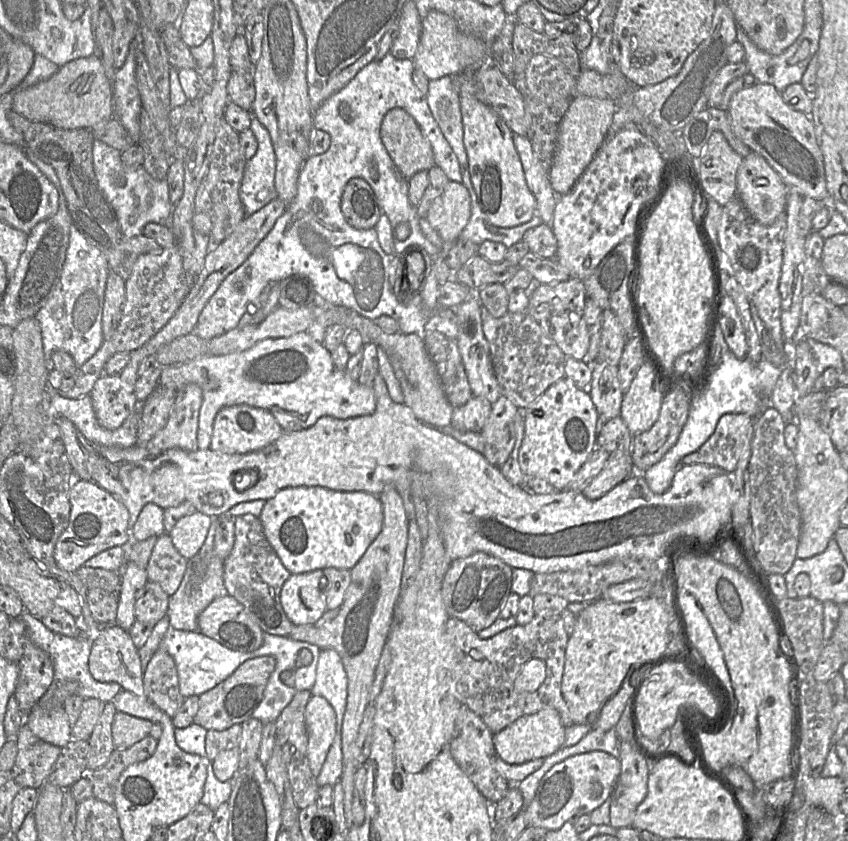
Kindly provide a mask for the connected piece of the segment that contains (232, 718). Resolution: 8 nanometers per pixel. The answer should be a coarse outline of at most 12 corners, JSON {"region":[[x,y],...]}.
{"region":[[272,656],[242,663],[199,696],[193,723],[223,731],[263,698]]}

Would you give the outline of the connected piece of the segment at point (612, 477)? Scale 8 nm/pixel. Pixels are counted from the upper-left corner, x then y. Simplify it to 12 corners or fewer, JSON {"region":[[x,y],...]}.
{"region":[[611,453],[582,493],[600,499],[634,472],[630,453]]}

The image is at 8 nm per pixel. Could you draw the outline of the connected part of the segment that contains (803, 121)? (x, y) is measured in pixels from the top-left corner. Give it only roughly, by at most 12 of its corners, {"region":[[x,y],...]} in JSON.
{"region":[[773,85],[735,93],[734,135],[803,197],[829,199],[810,115]]}

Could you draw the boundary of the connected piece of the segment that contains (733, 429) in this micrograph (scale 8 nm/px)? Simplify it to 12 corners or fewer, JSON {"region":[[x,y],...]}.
{"region":[[724,414],[711,437],[682,465],[733,473],[752,442],[754,417]]}

